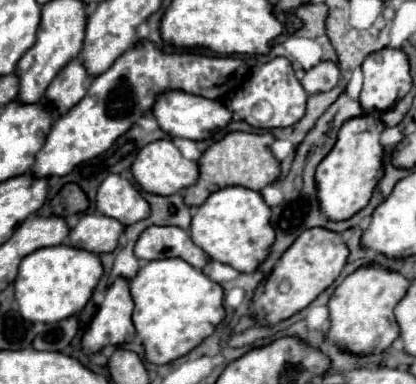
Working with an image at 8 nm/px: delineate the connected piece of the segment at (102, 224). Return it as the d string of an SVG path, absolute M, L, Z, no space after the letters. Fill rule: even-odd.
M85 214L77 222L77 226L71 228L67 244L93 254L113 252L123 230L125 226L115 218L101 214Z

